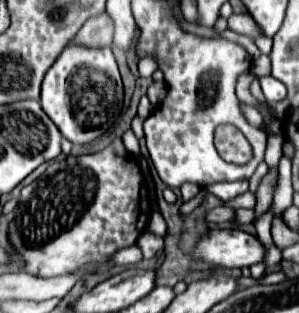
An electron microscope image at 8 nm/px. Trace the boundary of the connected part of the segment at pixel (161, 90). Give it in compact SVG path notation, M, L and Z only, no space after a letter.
M153 81L151 87L147 89L147 97L149 97L151 105L155 105L155 107L165 99L165 95L167 95L167 87L163 81Z

